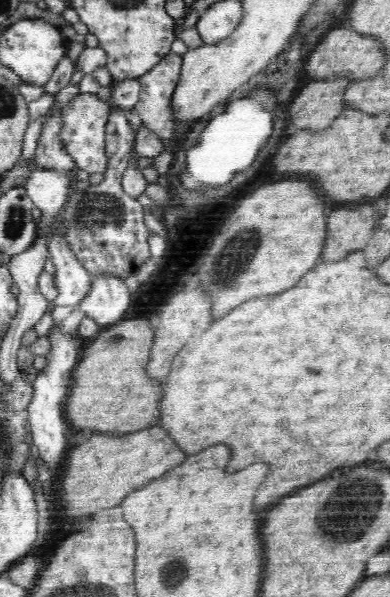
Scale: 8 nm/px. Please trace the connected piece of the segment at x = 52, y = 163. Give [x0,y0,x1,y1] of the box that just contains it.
[35,100,77,172]

